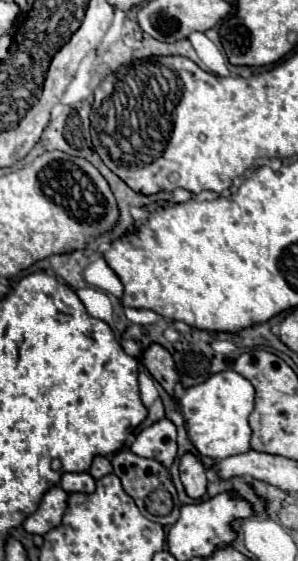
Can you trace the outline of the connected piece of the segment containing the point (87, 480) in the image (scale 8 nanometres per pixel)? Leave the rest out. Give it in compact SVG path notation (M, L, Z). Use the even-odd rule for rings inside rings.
M62 473L60 487L66 493L92 493L96 489L96 483L90 473Z

